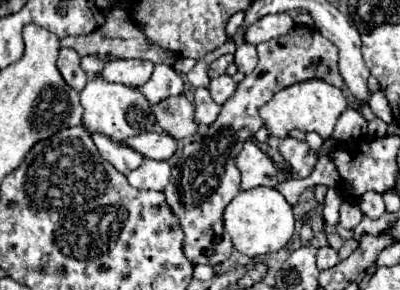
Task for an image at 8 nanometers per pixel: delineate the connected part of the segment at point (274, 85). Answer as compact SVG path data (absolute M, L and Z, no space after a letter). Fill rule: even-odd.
M293 26L285 36L259 44L257 52L259 64L255 70L237 84L235 94L223 104L219 118L209 126L205 136L183 148L181 160L173 166L171 180L165 188L167 206L179 218L185 232L183 252L191 264L217 266L231 256L233 244L223 228L223 210L239 194L241 178L235 156L243 148L247 134L255 134L263 126L259 108L279 90L311 78L321 78L335 88L343 88L343 78L337 68L339 50L315 28Z

